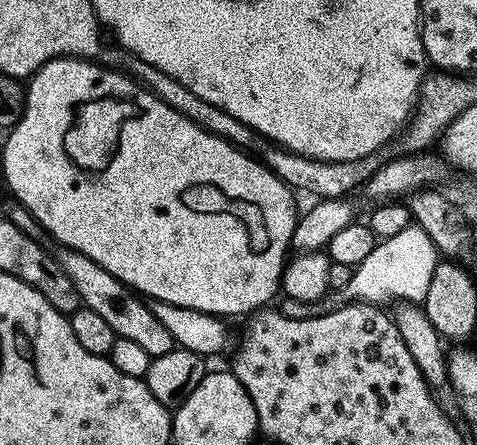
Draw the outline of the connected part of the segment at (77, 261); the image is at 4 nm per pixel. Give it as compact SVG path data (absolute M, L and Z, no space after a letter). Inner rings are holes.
M59 246L56 251L60 269L68 273L72 283L76 285L76 291L82 298L82 306L92 309L92 313L97 313L108 325L112 325L115 336L120 339L133 341L135 345L141 345L144 353L152 357L166 354L176 347L175 341L168 330L164 329L164 324L149 309L147 300L139 295L133 287L127 287L125 283L112 277L104 265L96 265L92 257L84 257L71 247Z

